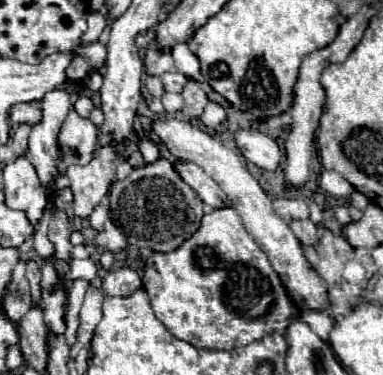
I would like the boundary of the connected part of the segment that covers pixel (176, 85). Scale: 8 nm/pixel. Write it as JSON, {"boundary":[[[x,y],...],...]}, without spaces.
{"boundary":[[[174,64],[174,67],[168,74],[162,76],[162,80],[164,80],[164,84],[166,84],[166,92],[180,92],[180,90],[184,88],[184,82],[188,82],[188,78],[186,78],[182,72],[178,72],[176,64]]]}

